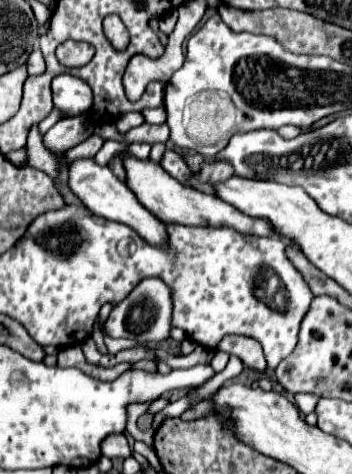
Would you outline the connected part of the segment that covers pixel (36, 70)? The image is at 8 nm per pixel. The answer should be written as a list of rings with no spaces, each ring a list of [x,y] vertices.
[[[37,48],[37,50],[33,50],[33,54],[27,60],[27,72],[29,72],[29,76],[35,76],[35,74],[41,74],[43,70],[45,70],[45,60],[43,60],[41,50]]]

